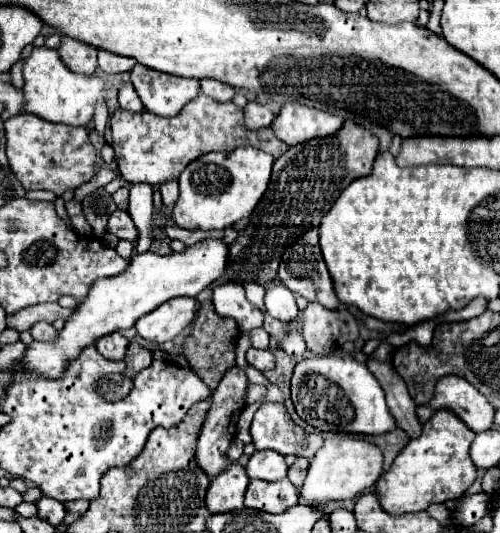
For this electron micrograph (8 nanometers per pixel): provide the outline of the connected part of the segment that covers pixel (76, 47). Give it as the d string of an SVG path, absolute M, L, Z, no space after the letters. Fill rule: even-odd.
M63 36L59 44L63 62L77 74L93 74L97 70L97 52L99 48L69 36Z

